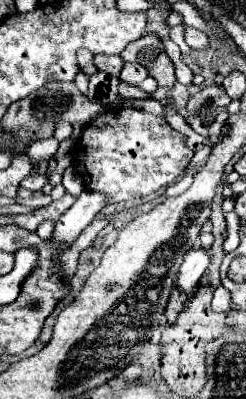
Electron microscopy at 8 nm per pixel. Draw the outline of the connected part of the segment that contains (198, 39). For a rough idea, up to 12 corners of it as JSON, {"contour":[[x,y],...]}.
{"contour":[[184,25],[184,39],[192,49],[208,47],[206,33]]}

